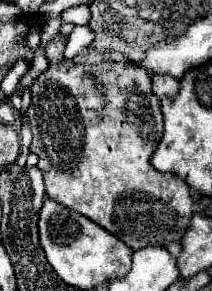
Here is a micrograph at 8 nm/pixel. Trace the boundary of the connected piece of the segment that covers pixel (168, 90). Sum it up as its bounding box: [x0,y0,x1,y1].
[152,75,178,97]

